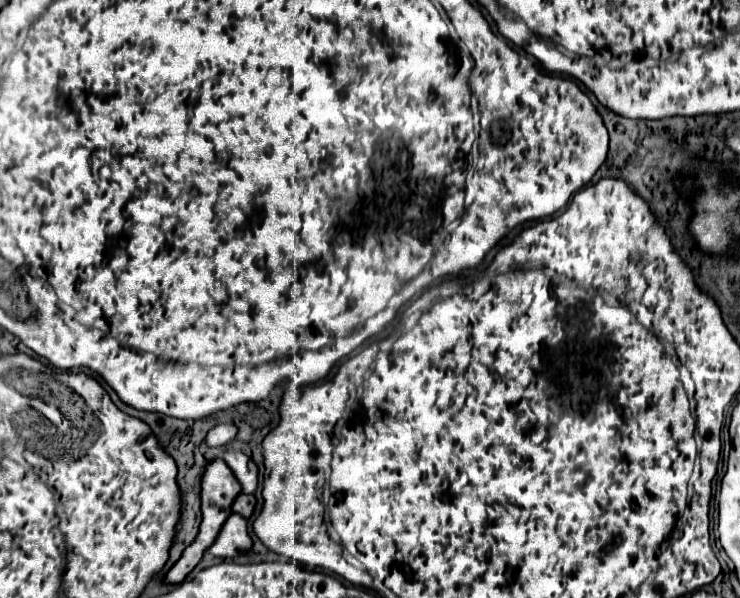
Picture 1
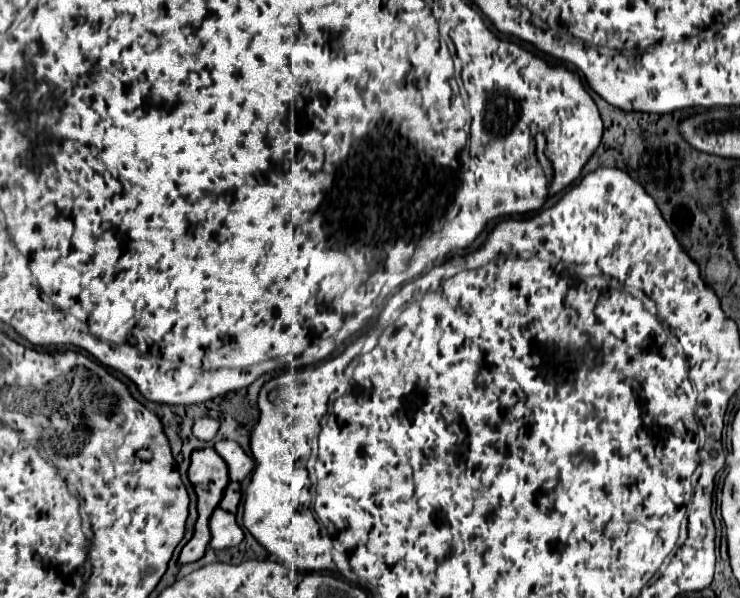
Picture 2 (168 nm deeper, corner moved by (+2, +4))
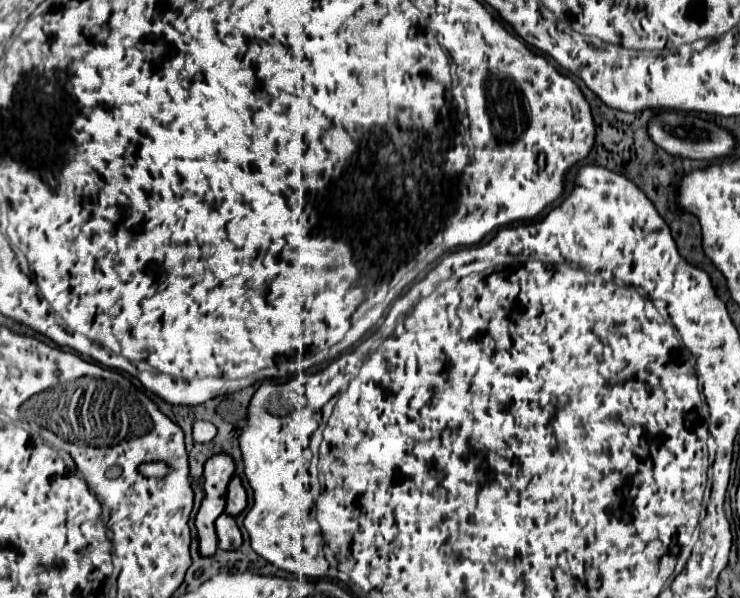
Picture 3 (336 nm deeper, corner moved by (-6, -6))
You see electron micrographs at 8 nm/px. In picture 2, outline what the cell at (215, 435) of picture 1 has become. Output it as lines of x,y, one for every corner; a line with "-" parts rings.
200,418
200,420
194,422
192,432
194,432
194,436
200,438
200,440
212,440
212,438
216,436
218,428
220,428
218,420
214,420
214,418

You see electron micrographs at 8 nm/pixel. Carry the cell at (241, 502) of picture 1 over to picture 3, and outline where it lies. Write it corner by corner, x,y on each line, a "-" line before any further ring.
238,476
232,478
232,482
228,484
228,492
226,492
226,514
230,516
238,516
244,508
246,508
246,490
242,486
242,480

